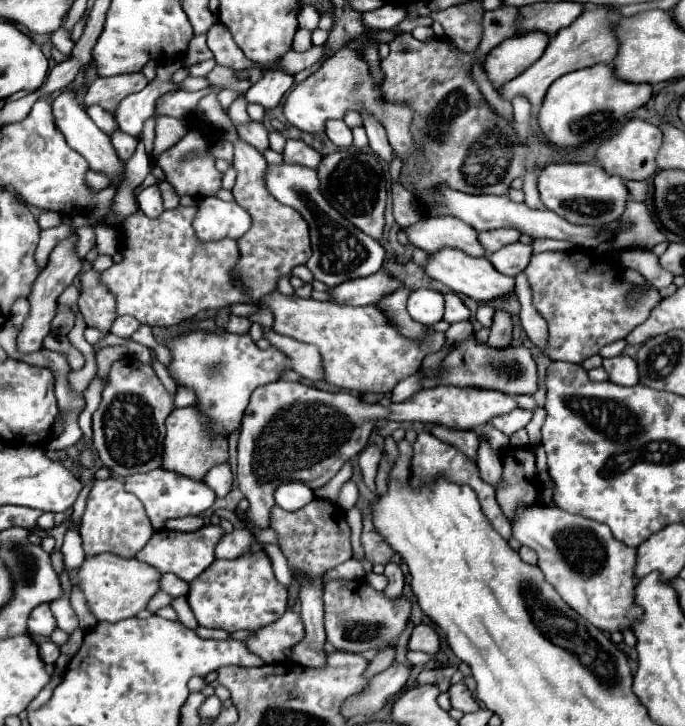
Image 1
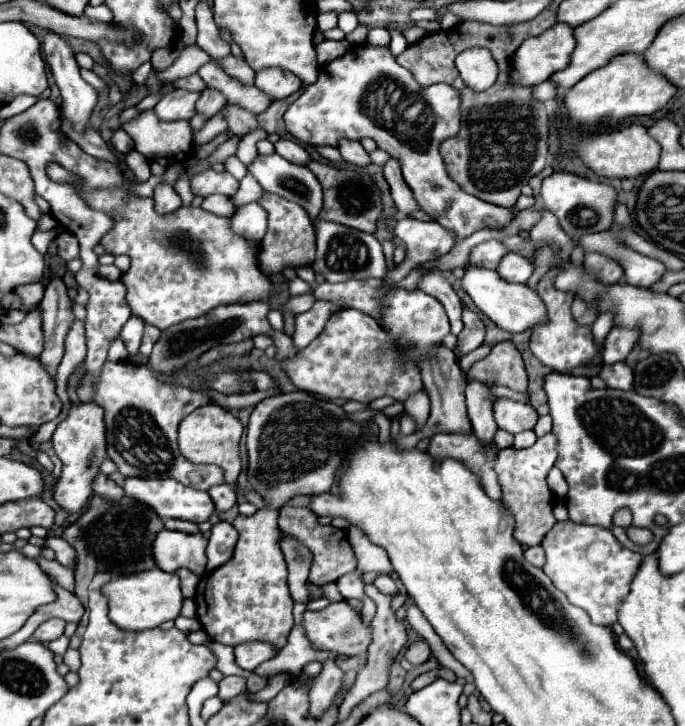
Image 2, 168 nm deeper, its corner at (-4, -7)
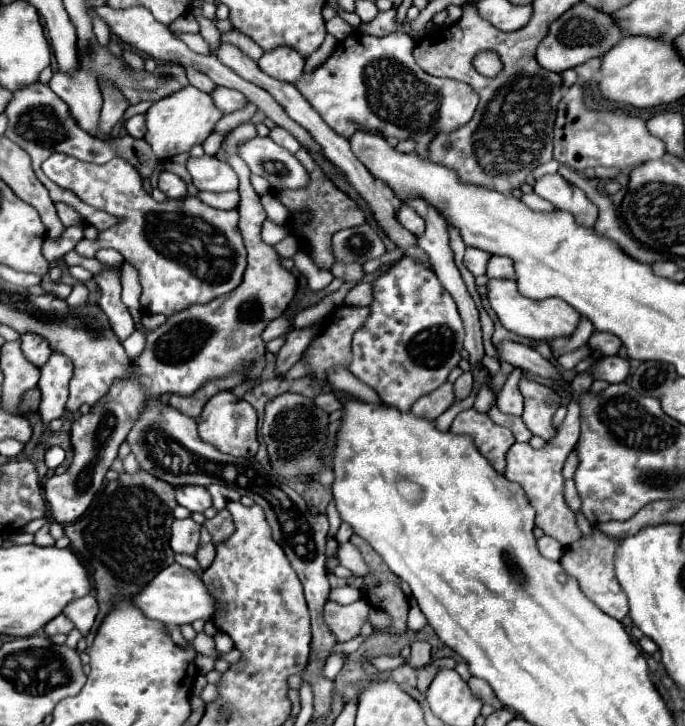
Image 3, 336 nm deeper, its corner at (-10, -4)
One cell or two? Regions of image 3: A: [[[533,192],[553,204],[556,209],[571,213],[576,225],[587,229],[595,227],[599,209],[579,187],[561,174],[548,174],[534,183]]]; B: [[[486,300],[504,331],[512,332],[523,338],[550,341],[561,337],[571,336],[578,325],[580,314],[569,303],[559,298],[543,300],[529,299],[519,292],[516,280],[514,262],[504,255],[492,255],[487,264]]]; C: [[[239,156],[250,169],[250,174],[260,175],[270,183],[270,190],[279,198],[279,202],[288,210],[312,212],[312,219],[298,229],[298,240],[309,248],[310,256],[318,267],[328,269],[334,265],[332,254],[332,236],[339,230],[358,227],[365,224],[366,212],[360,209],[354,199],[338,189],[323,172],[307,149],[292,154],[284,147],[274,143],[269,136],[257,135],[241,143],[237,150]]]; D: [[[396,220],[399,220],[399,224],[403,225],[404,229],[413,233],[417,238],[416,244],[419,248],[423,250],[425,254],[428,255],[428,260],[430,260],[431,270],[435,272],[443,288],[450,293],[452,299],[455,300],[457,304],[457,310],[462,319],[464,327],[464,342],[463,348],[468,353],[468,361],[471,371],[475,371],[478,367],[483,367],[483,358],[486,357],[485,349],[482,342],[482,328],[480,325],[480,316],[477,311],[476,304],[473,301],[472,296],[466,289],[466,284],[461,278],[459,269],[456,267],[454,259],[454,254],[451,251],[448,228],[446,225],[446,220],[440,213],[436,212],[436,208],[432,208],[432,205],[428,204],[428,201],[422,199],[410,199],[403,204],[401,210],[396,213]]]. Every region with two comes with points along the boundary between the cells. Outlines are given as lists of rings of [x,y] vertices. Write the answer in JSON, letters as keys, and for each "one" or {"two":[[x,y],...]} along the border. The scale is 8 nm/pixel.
{"A":"one","B":{"two":[[488,278],[510,278],[515,280]]},"C":{"two":[[295,154],[294,156],[309,175],[307,183],[302,188],[276,188],[273,191]]},"D":{"two":[[404,203],[410,206],[424,221],[425,227],[418,237]]}}

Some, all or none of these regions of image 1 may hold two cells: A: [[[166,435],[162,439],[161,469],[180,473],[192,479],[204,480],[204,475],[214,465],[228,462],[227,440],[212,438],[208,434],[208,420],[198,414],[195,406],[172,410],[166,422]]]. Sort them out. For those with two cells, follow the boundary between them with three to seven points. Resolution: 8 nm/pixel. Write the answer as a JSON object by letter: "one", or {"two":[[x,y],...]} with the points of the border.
{"A":"one"}

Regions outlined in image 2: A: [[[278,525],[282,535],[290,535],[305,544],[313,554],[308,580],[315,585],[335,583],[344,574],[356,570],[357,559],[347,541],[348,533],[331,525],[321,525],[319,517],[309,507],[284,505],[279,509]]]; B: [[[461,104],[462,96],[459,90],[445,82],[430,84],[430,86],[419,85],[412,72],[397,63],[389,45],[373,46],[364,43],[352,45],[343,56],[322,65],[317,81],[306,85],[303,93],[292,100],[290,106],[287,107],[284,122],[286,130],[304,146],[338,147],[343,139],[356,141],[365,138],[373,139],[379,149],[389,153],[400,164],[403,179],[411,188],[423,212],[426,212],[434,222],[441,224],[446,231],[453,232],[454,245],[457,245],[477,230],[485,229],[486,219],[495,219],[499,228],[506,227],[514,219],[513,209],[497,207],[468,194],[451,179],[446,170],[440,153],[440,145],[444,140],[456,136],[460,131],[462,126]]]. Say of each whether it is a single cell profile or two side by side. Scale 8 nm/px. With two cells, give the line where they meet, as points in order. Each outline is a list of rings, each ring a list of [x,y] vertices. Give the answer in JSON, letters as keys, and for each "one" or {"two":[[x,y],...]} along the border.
{"A":"one","B":"one"}

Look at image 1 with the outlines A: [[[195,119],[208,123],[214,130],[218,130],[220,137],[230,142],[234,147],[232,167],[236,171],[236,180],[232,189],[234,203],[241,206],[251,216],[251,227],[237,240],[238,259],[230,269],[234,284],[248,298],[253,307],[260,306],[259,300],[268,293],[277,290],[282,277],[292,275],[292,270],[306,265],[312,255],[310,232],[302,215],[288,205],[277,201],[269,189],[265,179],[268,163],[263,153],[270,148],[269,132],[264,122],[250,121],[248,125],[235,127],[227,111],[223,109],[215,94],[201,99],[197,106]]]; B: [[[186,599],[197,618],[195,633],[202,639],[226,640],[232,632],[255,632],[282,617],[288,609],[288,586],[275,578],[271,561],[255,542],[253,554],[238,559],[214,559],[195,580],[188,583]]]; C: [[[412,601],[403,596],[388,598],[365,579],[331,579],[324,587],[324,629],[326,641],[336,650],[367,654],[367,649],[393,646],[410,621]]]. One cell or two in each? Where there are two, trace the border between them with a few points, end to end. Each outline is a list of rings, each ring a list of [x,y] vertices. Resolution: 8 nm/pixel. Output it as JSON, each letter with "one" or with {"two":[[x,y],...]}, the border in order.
{"A":{"two":[[236,127],[237,135],[262,154]]},"B":{"two":[[198,626],[222,628],[231,632]]},"C":"one"}

